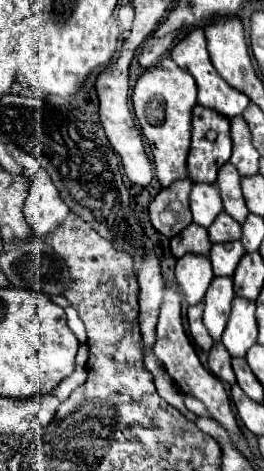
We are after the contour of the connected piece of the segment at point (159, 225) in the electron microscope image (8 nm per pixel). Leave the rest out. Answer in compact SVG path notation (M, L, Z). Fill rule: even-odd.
M181 179L161 189L157 197L149 203L149 217L153 227L169 239L181 233L191 223L189 191L191 181Z

